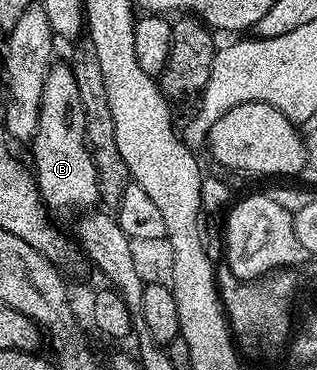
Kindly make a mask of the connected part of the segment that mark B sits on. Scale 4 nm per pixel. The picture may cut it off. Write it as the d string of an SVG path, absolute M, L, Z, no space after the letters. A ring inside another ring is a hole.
M53 61L44 76L40 119L36 135L30 140L31 146L32 162L36 165L36 186L49 211L68 210L71 206L92 208L100 202L98 176L86 140L85 109L82 108L74 72L67 61Z

